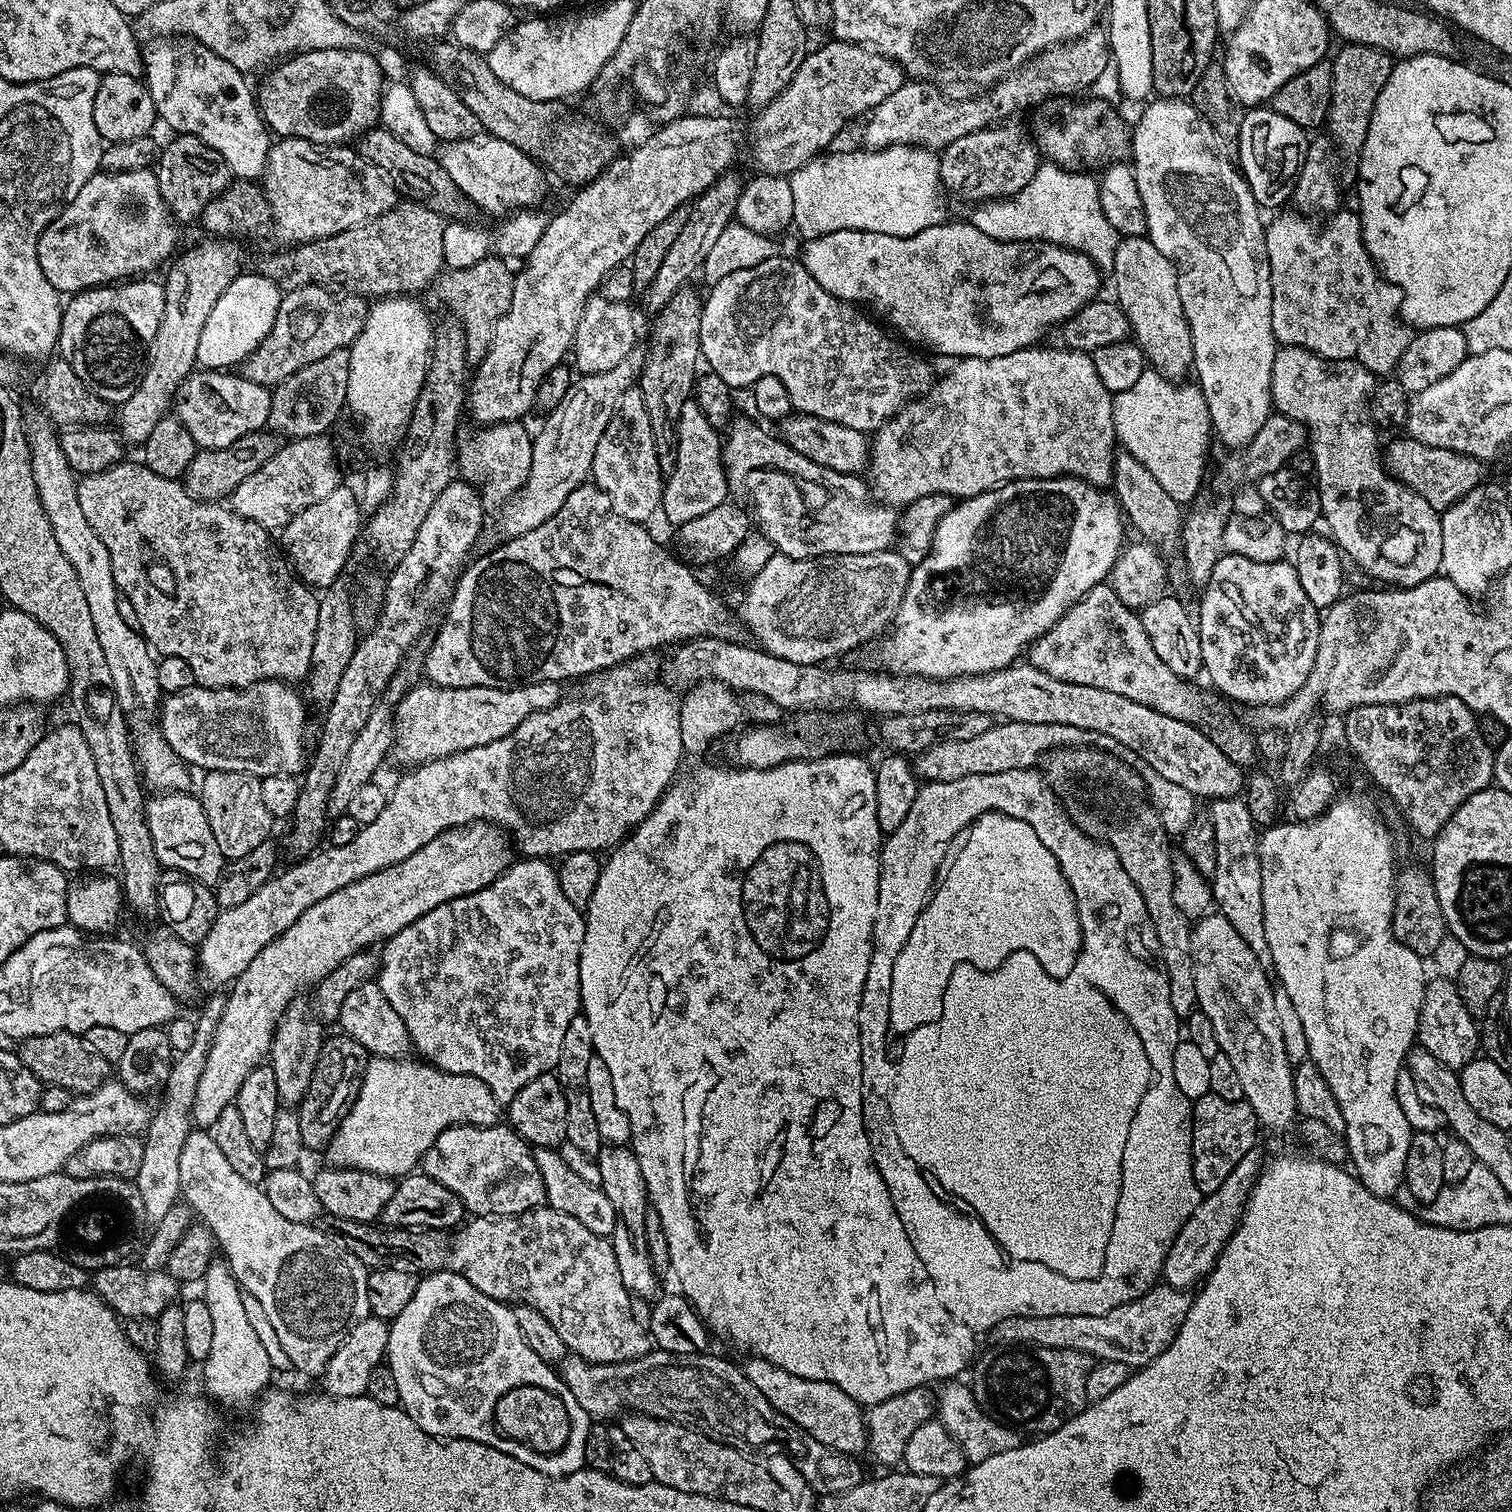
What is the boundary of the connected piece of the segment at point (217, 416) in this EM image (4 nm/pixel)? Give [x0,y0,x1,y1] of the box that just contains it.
[174,370,271,449]

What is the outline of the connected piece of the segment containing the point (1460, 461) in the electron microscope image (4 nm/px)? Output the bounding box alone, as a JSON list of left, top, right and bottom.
[1382,434,1485,513]

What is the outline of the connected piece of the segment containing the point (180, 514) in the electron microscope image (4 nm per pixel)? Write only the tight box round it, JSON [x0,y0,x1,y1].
[76,462,320,688]

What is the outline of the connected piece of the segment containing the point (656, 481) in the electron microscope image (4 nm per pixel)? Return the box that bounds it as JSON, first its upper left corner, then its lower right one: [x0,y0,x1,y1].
[590,390,665,522]

